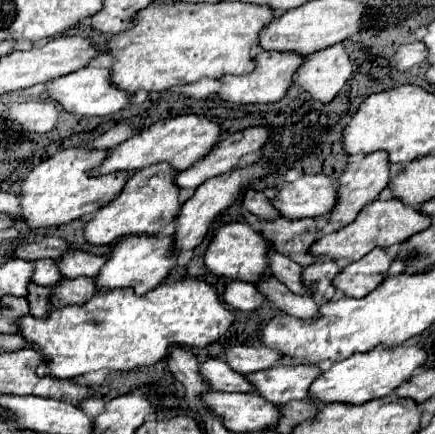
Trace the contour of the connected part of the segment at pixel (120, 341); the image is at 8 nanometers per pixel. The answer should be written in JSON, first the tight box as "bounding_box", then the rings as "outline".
{"bounding_box":[19,280,233,378],"outline":[[[177,280],[137,296],[131,288],[95,294],[85,304],[51,310],[47,318],[21,316],[19,334],[43,352],[37,376],[73,378],[91,370],[133,370],[157,364],[173,346],[203,348],[215,342],[233,324],[233,312],[225,308],[215,288],[203,280]]]}

